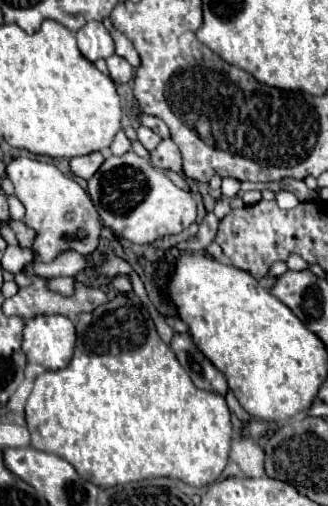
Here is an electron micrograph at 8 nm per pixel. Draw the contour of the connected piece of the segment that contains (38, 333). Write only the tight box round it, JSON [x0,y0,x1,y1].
[23,315,75,369]

